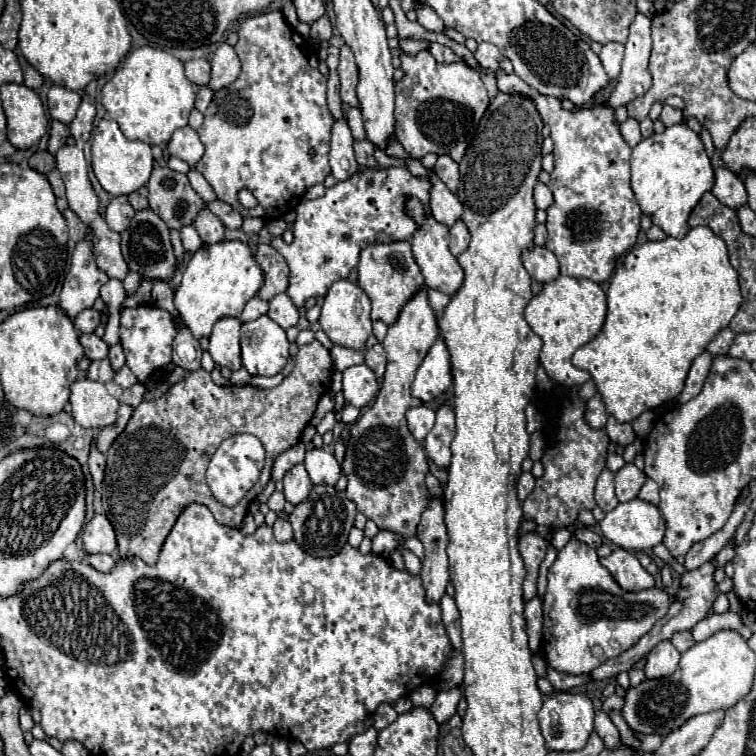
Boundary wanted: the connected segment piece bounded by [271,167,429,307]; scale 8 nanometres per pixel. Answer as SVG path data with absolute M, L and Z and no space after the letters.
M387 167L361 169L349 181L335 183L323 197L301 201L293 223L293 243L287 245L281 237L271 243L291 269L287 287L291 301L303 307L309 297L325 295L335 281L347 279L359 263L359 251L365 245L411 239L417 225L405 215L405 199L409 195L419 197L429 211L429 181L417 179L401 167Z

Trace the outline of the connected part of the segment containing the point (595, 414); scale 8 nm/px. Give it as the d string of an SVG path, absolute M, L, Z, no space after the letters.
M595 395L587 401L585 405L585 421L589 423L591 429L603 429L607 423L607 411L605 405L601 403L601 397Z

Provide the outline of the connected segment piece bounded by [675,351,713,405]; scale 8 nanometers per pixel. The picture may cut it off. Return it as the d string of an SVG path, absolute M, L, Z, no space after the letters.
M703 351L701 355L697 355L695 359L693 359L693 363L691 363L691 369L689 369L689 375L687 375L687 379L685 379L685 387L683 387L683 391L677 395L677 399L675 399L675 403L687 403L691 397L695 397L699 391L701 391L701 387L703 387L703 383L705 383L705 377L707 377L707 373L709 373L709 367L711 367L711 353L707 353L707 351Z

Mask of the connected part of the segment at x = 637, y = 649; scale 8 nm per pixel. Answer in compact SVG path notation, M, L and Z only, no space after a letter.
M727 543L727 545L717 553L717 557L715 557L713 563L709 561L709 563L705 563L705 565L693 569L693 571L687 571L685 575L681 575L681 587L679 587L679 591L677 591L677 597L681 599L681 603L673 603L671 609L669 609L669 613L667 613L663 619L659 619L659 621L653 625L653 629L651 629L647 635L643 635L631 649L623 651L619 657L609 659L609 661L605 661L603 665L599 665L599 667L591 673L591 679L613 679L617 673L629 671L637 661L641 661L645 655L649 655L649 651L651 651L659 641L671 639L671 635L677 633L677 631L693 629L693 627L697 625L697 621L705 619L705 617L707 617L707 611L711 609L711 605L713 605L713 601L715 601L713 569L715 569L715 567L723 567L727 561L733 559L733 555L735 555L735 549L731 547L731 543Z

